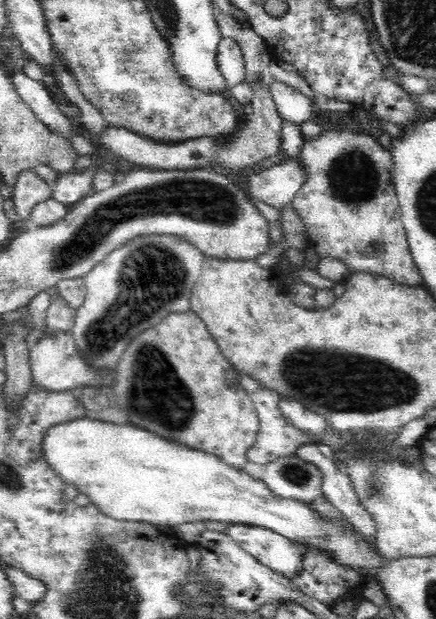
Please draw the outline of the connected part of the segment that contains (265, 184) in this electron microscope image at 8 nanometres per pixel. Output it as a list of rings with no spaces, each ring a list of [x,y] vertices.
[[[299,158],[281,160],[279,164],[267,169],[256,169],[248,177],[248,189],[251,199],[264,201],[279,211],[291,203],[295,194],[307,181],[307,174]]]

